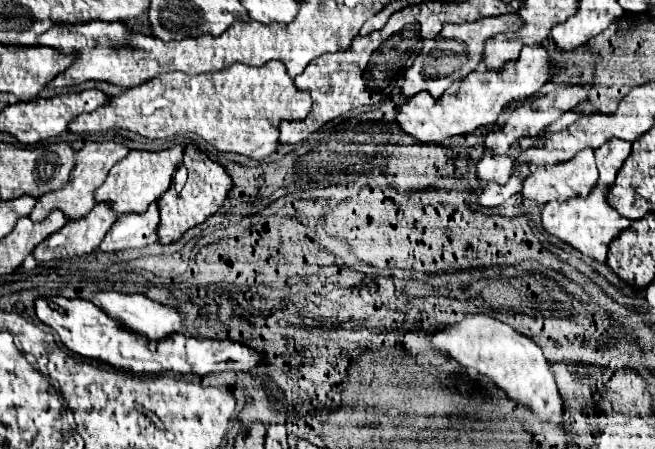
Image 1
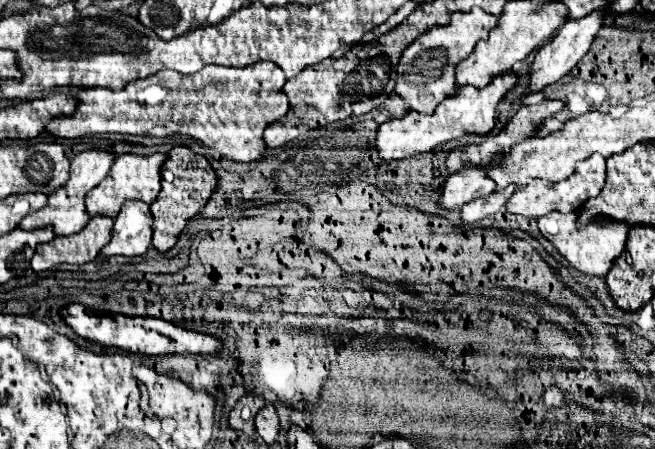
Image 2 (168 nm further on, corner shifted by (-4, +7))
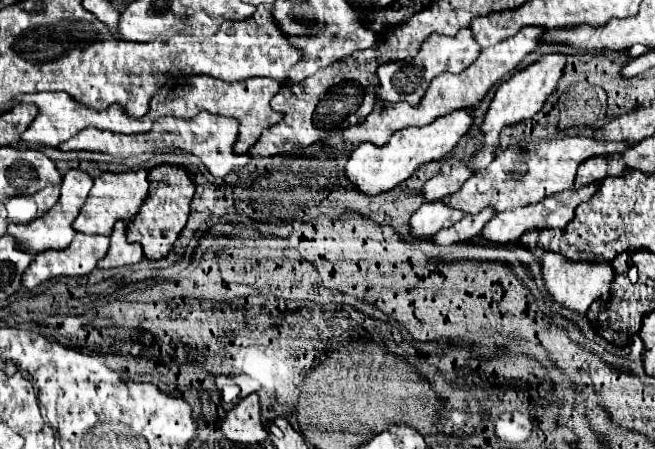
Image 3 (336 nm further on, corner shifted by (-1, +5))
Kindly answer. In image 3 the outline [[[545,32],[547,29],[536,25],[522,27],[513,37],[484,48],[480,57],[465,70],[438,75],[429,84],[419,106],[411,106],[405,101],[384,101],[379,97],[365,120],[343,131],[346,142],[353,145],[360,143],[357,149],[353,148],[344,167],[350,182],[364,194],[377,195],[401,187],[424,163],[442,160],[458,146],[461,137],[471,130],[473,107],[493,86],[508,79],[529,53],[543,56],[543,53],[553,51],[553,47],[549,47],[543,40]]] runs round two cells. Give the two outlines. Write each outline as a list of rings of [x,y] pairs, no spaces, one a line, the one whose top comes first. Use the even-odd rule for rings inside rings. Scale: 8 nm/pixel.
[[[536,25],[522,27],[513,37],[508,37],[508,39],[496,43],[492,47],[484,48],[480,57],[469,67],[466,67],[465,70],[459,73],[446,72],[438,75],[429,84],[429,88],[425,92],[424,99],[421,100],[419,106],[411,106],[405,101],[384,101],[379,97],[376,100],[373,111],[369,112],[365,120],[345,128],[345,131],[343,131],[344,139],[353,145],[356,142],[371,142],[381,146],[385,145],[393,133],[400,131],[400,129],[428,125],[428,123],[434,123],[437,117],[447,115],[450,111],[461,108],[473,108],[493,86],[497,86],[503,80],[508,79],[512,71],[515,71],[515,67],[529,53],[537,53],[537,55],[543,56],[543,53],[553,51],[553,47],[549,47],[547,42],[543,40],[545,32],[547,32],[547,29],[536,27]]]
[[[461,108],[459,110],[450,111],[447,115],[442,115],[435,119],[434,123],[428,123],[421,127],[407,127],[393,133],[392,137],[385,145],[376,145],[371,142],[360,143],[359,147],[353,148],[349,156],[349,161],[344,167],[344,173],[350,182],[357,187],[357,190],[363,191],[364,194],[377,195],[379,193],[390,191],[391,189],[401,187],[403,182],[424,163],[433,160],[442,160],[447,154],[451,153],[458,146],[461,137],[471,130],[473,126],[473,108]]]

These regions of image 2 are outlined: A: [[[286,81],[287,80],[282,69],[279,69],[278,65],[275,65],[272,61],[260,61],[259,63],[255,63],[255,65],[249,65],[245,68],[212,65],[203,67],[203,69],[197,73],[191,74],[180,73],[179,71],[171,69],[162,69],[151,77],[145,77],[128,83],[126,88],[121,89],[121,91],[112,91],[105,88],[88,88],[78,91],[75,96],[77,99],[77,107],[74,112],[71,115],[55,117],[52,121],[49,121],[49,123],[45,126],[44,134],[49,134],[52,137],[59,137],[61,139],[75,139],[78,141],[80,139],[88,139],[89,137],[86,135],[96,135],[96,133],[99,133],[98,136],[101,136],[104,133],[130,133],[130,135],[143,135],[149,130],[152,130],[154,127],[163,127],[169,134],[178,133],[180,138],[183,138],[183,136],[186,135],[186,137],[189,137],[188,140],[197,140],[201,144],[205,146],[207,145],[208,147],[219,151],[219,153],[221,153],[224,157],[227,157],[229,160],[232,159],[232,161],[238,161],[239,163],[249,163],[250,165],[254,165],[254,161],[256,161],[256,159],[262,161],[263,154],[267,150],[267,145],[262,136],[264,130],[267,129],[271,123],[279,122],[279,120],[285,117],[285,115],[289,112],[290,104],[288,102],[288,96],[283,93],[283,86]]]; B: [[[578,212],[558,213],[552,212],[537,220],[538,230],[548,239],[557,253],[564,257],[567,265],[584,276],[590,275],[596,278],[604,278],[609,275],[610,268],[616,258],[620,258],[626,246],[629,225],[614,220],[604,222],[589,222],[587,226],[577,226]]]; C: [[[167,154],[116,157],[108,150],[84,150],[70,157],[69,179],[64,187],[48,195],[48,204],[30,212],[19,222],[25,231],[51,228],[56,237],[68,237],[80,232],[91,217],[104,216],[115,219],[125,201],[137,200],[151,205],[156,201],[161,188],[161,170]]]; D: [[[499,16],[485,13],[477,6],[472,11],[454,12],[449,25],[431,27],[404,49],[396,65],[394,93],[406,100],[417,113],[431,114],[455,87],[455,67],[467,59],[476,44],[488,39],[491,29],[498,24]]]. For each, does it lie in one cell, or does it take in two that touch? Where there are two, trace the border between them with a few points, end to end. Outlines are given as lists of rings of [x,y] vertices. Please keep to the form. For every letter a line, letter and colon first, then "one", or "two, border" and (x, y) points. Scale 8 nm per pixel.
A: one
B: one
C: two, border (116, 157), (107, 174), (84, 198), (86, 212), (90, 217)
D: one

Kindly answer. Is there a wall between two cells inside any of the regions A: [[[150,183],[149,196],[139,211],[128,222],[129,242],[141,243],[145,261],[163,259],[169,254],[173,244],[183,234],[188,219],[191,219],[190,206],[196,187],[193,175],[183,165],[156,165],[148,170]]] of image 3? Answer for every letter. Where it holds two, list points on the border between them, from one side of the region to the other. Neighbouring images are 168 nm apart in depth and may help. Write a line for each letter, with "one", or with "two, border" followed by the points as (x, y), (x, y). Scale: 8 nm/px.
A: one

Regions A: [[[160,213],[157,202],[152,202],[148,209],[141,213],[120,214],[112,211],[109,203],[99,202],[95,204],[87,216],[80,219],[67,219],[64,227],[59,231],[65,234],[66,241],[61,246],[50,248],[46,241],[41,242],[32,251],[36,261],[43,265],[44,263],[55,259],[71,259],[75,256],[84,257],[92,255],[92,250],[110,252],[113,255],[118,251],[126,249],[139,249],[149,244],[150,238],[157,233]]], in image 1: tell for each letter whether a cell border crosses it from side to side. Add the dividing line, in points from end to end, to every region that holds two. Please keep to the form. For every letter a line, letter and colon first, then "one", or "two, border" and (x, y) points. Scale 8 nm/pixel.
A: two, border (118, 215), (101, 240), (98, 250)

